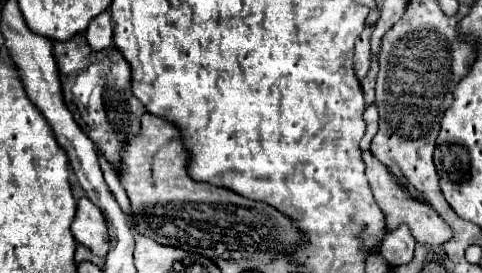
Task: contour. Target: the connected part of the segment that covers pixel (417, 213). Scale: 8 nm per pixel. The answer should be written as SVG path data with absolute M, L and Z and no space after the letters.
M364 151L364 153L362 153L362 159L364 159L364 163L366 163L366 177L368 177L370 189L372 189L374 197L376 197L378 207L382 209L382 213L384 213L384 217L386 217L386 233L388 233L388 231L394 231L394 229L400 227L400 225L408 225L410 231L412 231L412 237L414 237L418 243L422 243L422 245L426 245L426 247L430 247L430 249L434 249L434 247L446 243L446 241L452 237L450 227L436 215L436 211L434 211L432 207L428 207L426 203L420 203L420 201L414 201L414 199L406 197L406 193L396 185L396 181L394 181L394 177L390 175L388 167L384 167L384 163L380 163L380 161L372 155L372 151Z

